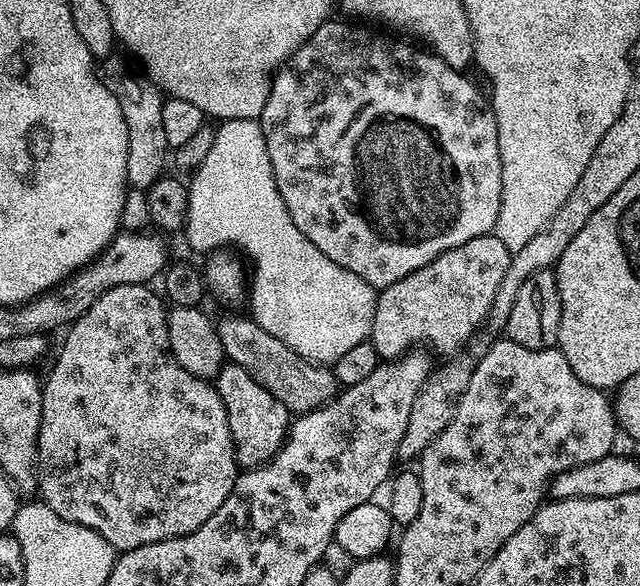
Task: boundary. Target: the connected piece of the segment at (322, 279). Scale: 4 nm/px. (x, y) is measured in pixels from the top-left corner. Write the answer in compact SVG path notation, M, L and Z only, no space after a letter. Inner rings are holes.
M225 120L215 128L213 150L209 150L205 162L190 177L187 184L189 194L189 214L185 237L187 244L195 252L211 254L215 248L226 244L236 244L238 251L251 259L255 269L249 272L249 315L256 320L273 338L281 338L297 354L320 366L334 365L345 350L364 343L370 337L375 313L376 289L369 287L364 280L357 278L349 270L337 266L289 218L285 198L275 185L273 166L269 162L269 150L265 146L263 127L258 120Z

